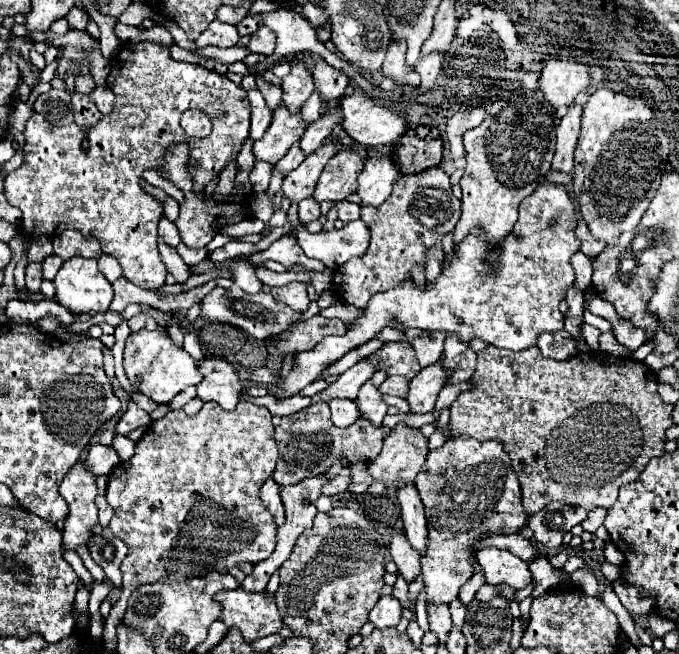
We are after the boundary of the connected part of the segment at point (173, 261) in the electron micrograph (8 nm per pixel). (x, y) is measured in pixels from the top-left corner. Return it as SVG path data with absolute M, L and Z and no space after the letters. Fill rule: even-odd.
M162 240L158 242L158 248L160 248L160 256L162 256L162 262L164 262L166 270L176 278L176 282L180 282L180 284L186 282L190 278L190 272L188 272L190 266L184 264L184 260L178 256L176 248L164 244Z

